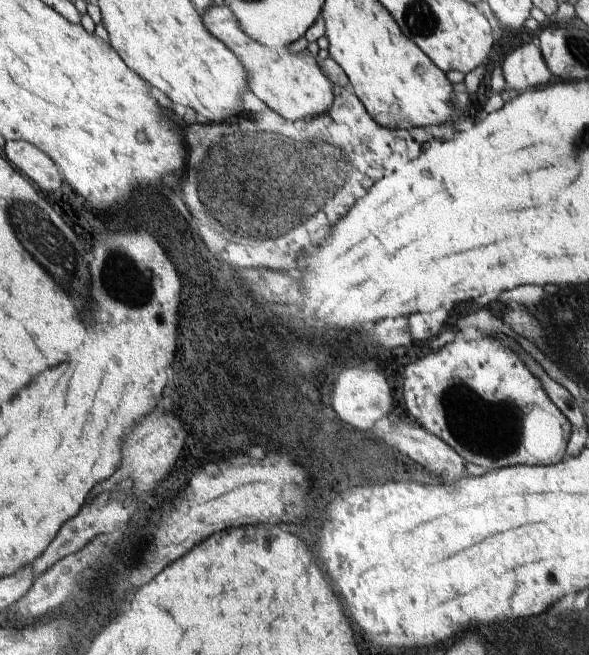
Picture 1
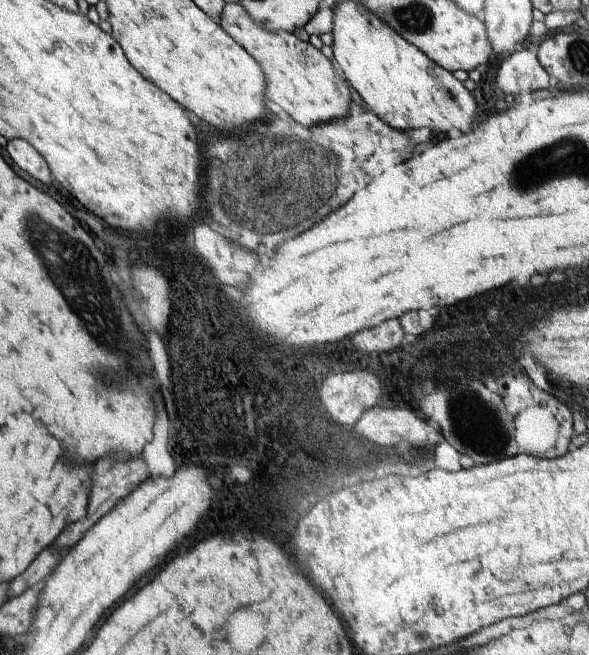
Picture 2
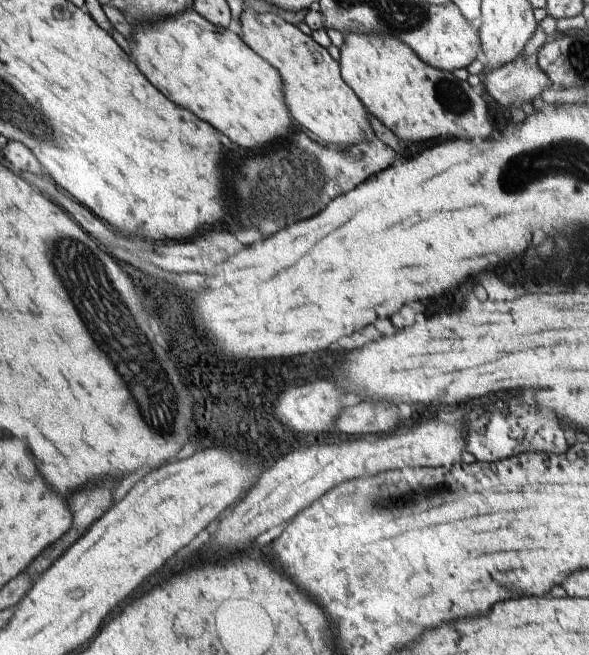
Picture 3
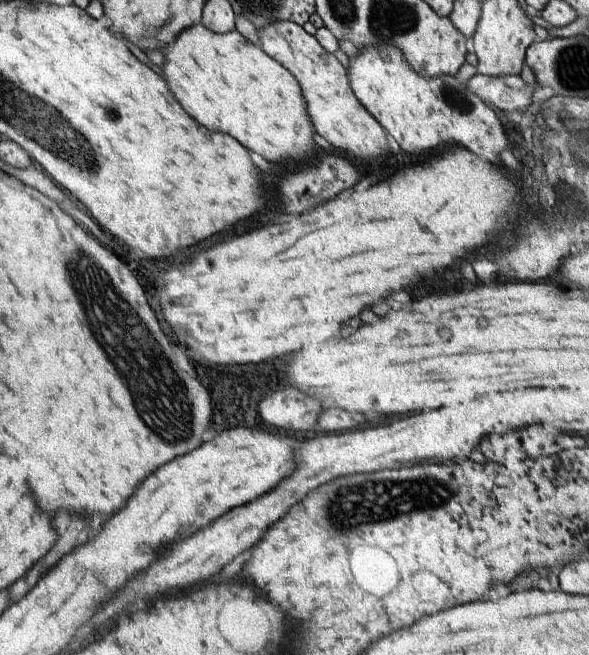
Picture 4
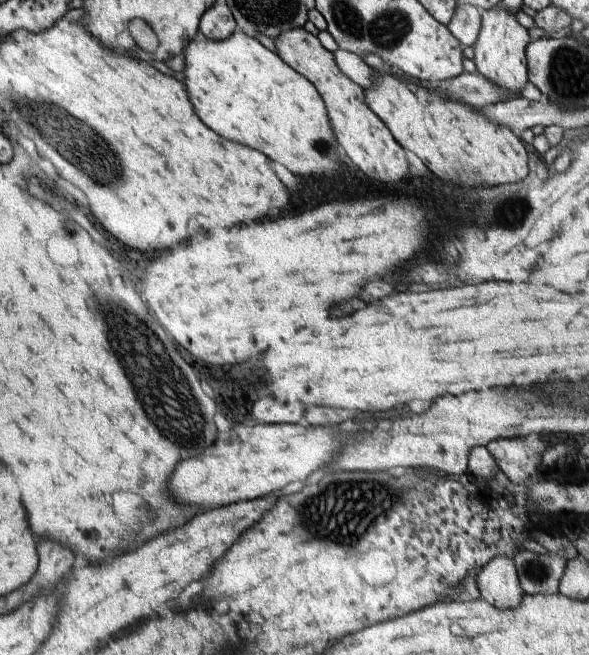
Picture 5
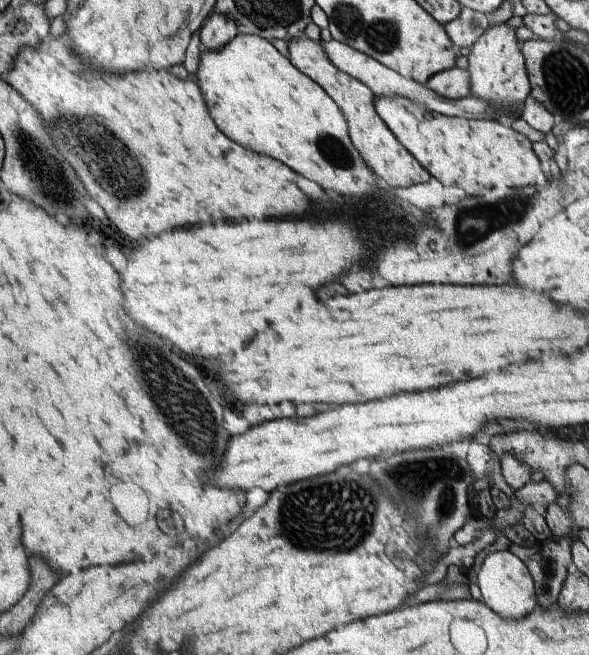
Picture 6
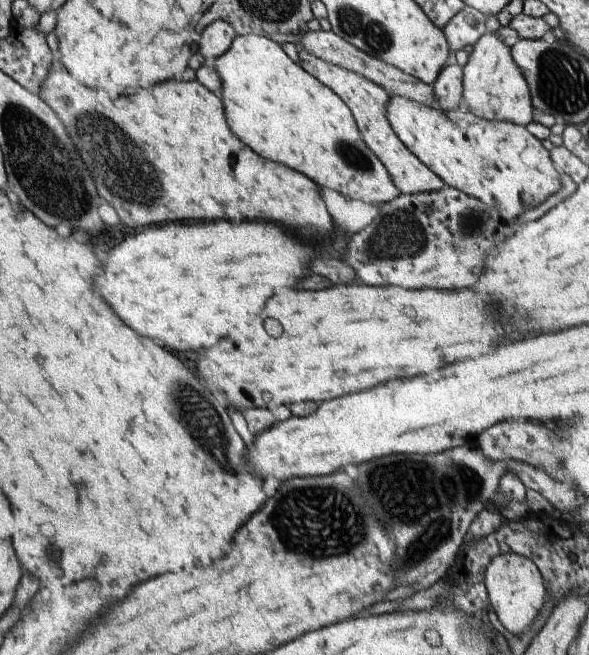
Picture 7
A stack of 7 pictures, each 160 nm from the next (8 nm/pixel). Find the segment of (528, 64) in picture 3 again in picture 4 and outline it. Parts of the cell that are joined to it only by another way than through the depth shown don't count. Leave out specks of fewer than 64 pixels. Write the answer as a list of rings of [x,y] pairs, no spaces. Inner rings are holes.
[[[474,75],[465,85],[491,107],[500,108],[511,117],[519,117],[530,104],[537,84],[529,85],[520,75]]]

